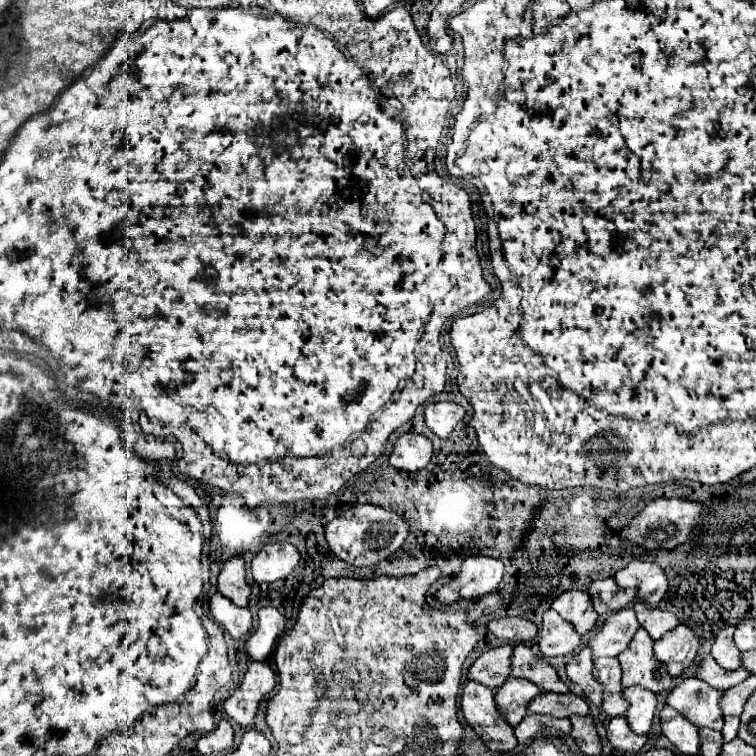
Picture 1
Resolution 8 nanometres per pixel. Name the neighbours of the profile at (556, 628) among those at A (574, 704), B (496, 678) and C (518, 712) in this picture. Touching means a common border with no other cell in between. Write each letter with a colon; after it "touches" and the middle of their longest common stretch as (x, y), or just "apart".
A: apart
B: apart
C: apart

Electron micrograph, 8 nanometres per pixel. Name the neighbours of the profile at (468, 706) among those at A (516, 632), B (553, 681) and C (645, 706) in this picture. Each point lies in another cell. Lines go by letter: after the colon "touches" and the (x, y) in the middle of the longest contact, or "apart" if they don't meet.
A: apart
B: apart
C: apart

